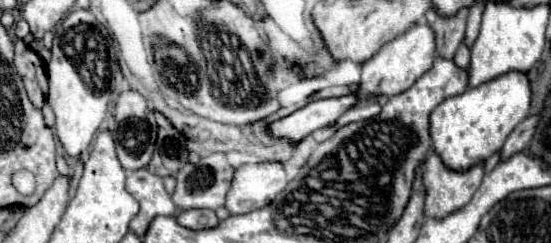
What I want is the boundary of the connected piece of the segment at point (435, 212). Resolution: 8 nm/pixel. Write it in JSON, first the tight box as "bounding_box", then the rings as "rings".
{"bounding_box":[423,153,485,217],"rings":[[[429,153],[423,163],[423,183],[427,187],[425,217],[445,217],[469,203],[485,175],[485,163],[473,165],[469,171],[453,171],[443,165],[437,153]]]}

